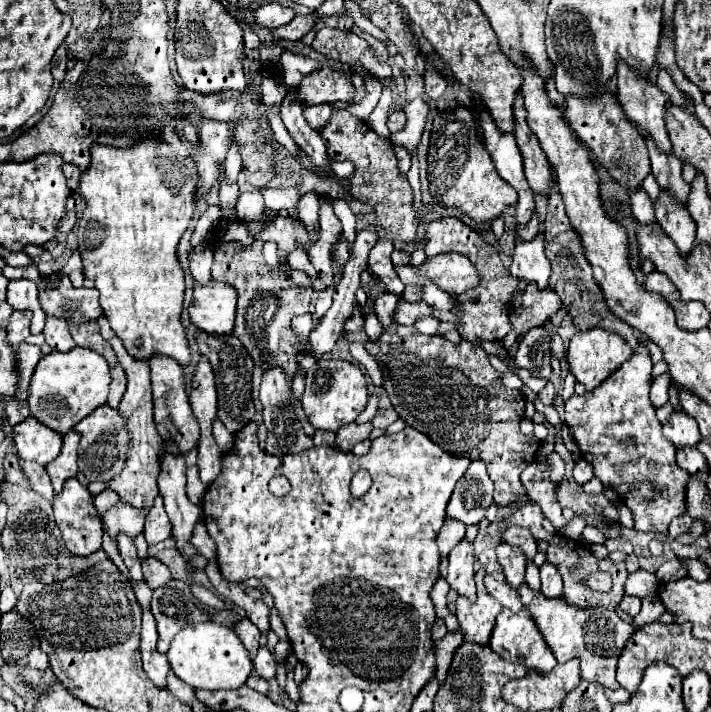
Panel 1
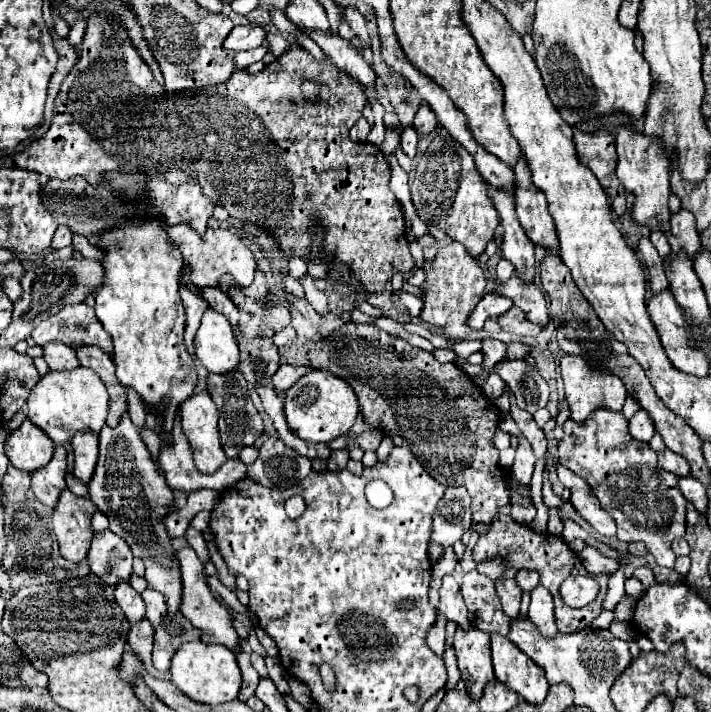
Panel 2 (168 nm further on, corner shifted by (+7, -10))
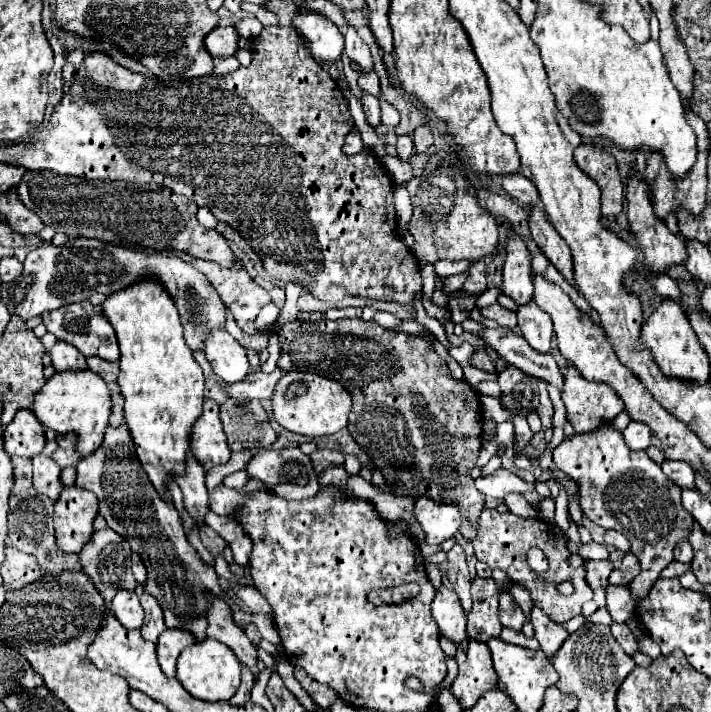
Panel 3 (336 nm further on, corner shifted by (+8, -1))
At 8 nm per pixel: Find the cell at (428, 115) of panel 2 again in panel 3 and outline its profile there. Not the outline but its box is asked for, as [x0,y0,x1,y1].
[412,127,434,155]

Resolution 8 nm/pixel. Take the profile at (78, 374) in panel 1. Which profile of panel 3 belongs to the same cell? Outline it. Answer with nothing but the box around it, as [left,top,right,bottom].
[32,371,110,457]

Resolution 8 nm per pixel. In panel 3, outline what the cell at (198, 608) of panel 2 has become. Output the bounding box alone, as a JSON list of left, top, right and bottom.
[208,599,258,681]

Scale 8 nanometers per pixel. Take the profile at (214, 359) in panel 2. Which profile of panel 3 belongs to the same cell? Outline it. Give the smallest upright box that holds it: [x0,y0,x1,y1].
[206,331,248,383]

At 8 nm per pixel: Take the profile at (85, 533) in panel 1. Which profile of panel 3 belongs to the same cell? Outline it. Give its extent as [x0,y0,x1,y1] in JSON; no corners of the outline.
[54,487,98,553]

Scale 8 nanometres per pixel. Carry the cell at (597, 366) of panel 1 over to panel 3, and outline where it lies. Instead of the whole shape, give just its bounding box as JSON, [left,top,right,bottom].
[562,365,624,433]

